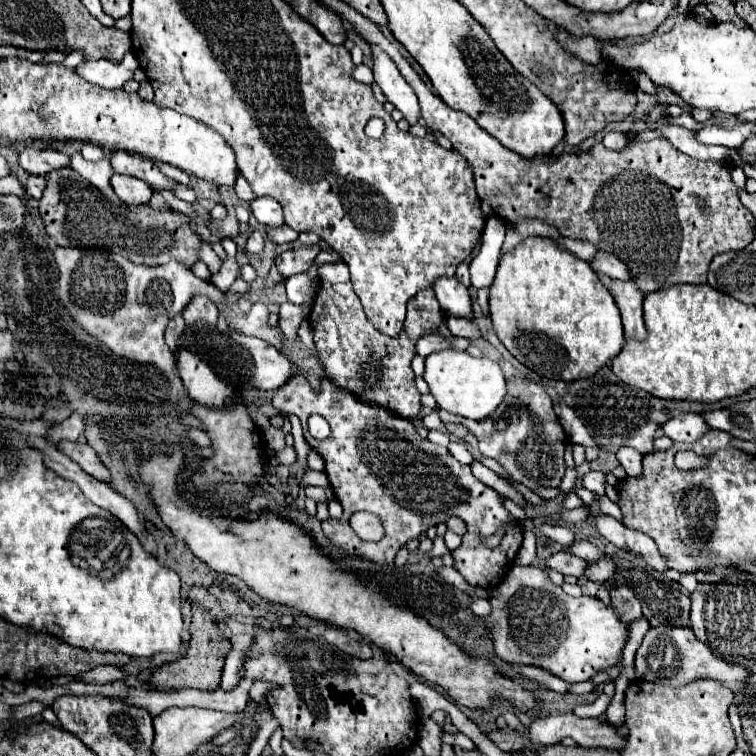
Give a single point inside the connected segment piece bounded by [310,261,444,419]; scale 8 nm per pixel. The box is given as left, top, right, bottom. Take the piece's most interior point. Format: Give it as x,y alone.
376,368

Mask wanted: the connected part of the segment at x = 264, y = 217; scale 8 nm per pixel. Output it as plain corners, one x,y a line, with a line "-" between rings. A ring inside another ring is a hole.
256,197
250,201
250,211
262,225
270,227
280,227
284,223
280,203
272,197

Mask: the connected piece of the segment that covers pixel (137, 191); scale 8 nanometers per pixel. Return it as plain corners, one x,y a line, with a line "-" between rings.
112,175
110,179
118,199
126,205
142,205
142,203
148,203
150,197
152,197
152,189
148,183
136,179
136,177
130,177
130,175

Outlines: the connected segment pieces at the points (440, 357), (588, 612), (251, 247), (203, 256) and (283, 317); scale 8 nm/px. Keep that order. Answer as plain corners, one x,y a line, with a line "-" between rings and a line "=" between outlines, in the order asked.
444,349
426,357
424,381
440,409
468,419
488,417
506,395
506,379
500,365
488,357
472,357
466,351
=
514,565
504,577
504,581
496,587
496,595
490,597
492,613
484,619
488,631
492,633
494,647
500,659
508,663
536,665
554,675
562,677
568,683
588,681
596,673
614,667
620,661
622,649
628,641
630,627
620,621
616,611
610,605
604,605
596,597
570,597
562,591
562,587
554,585
550,577
538,567
520,567
=
252,231
248,235
248,243
246,243
246,251
248,253
260,253
264,249
264,237
260,235
260,231
=
204,243
204,247
200,249
200,261
204,261
210,269
210,273
218,273
222,267
222,259
212,251
212,247
208,243
=
282,303
280,305
278,327
282,329
282,333
286,335
286,339
290,343
296,343
296,339
298,339
298,327
304,320
302,313
303,310
300,305
294,305
294,303

